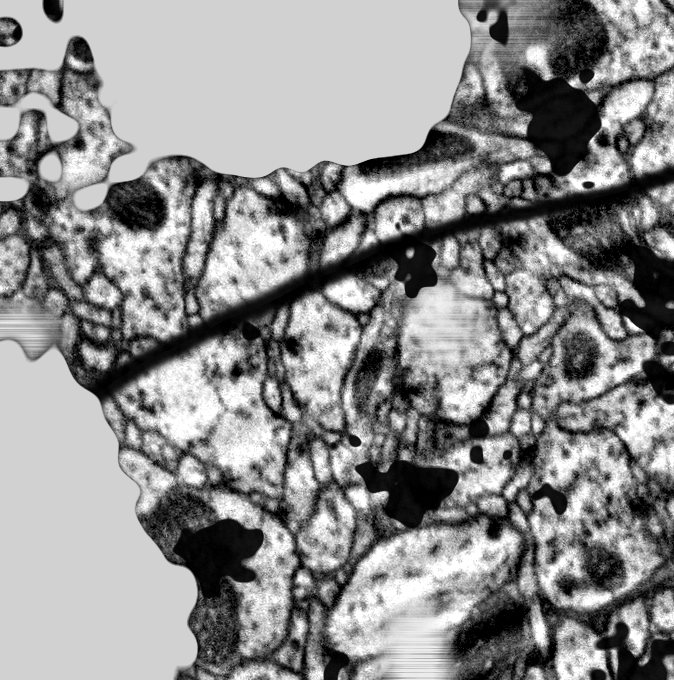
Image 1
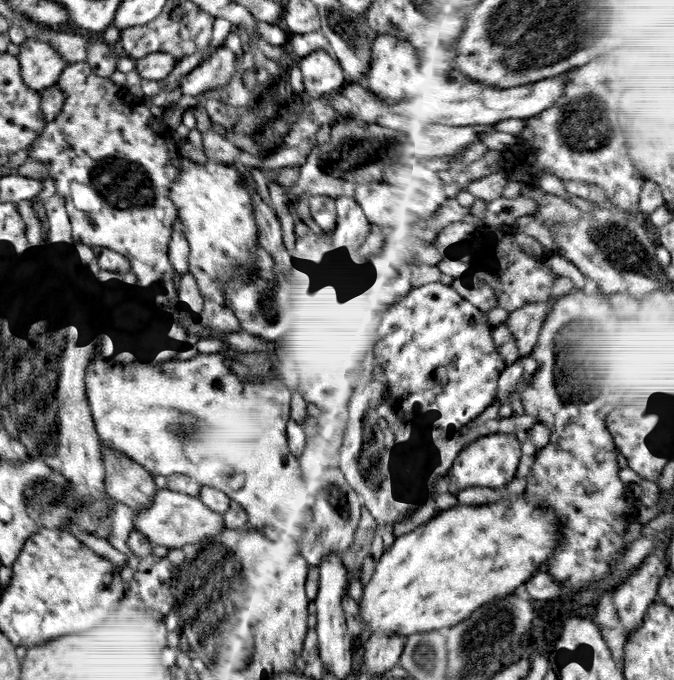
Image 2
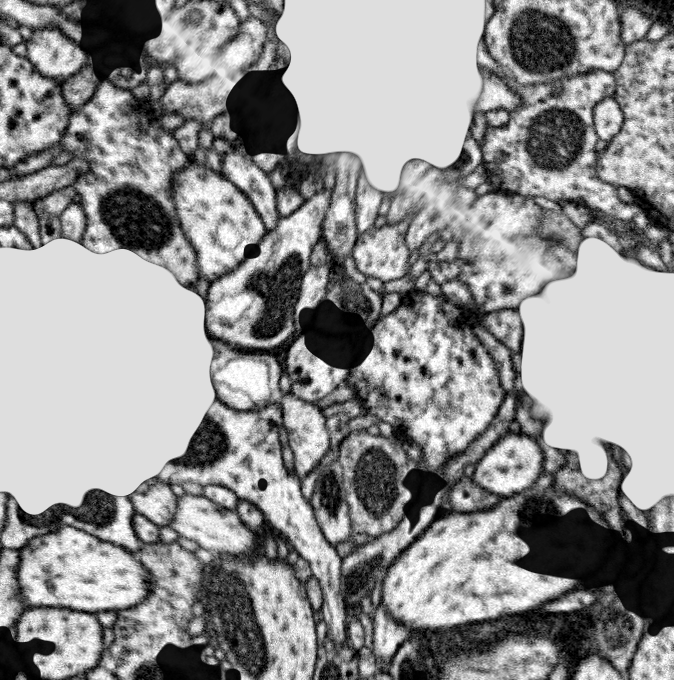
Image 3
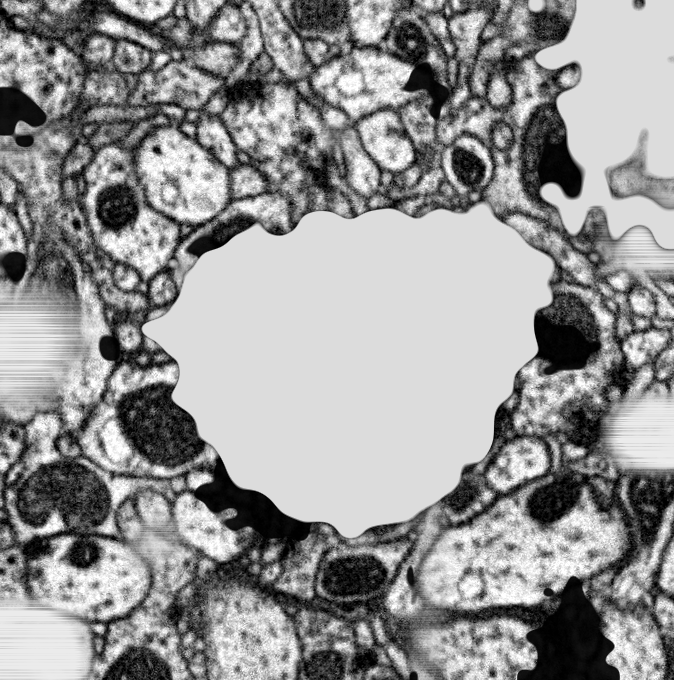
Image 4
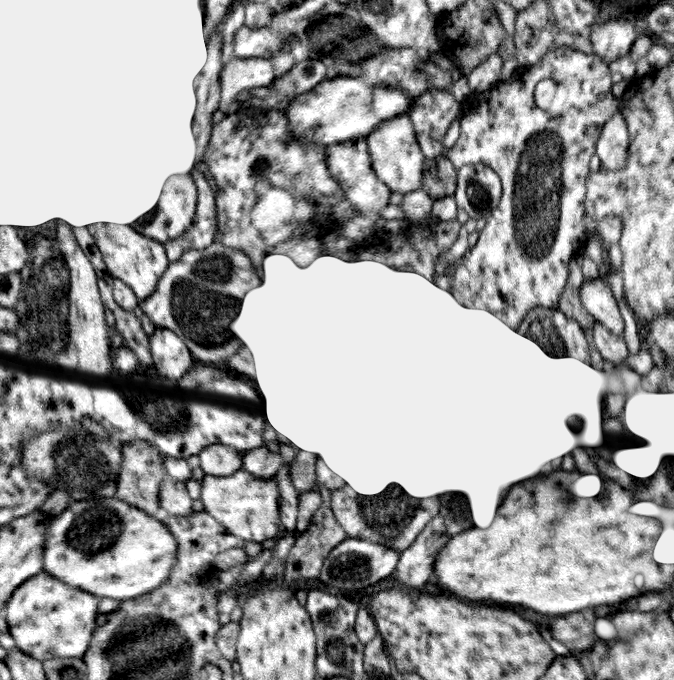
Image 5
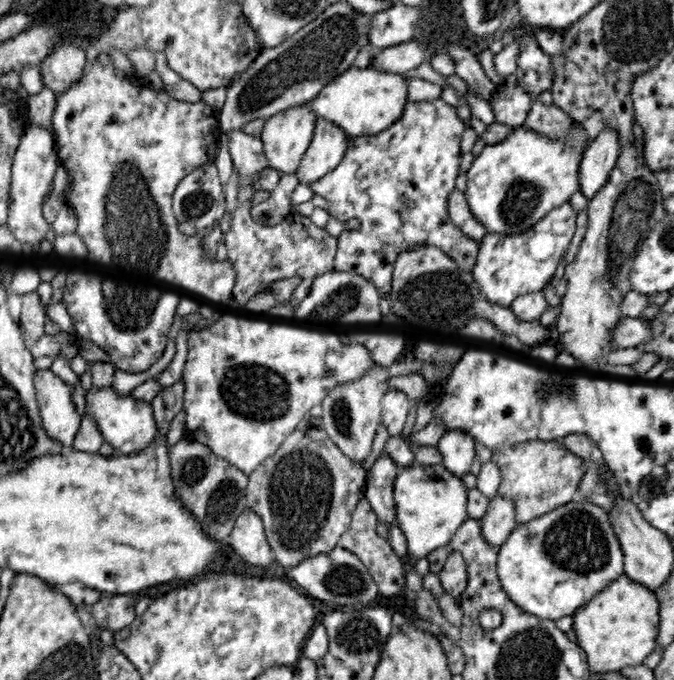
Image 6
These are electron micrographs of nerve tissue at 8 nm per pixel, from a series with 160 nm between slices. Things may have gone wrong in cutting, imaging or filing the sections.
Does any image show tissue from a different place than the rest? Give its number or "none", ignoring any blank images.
none

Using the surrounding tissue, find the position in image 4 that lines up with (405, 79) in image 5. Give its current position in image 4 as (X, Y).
(393, 57)

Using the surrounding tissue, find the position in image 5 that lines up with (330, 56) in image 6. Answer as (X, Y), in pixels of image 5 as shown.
(351, 57)

